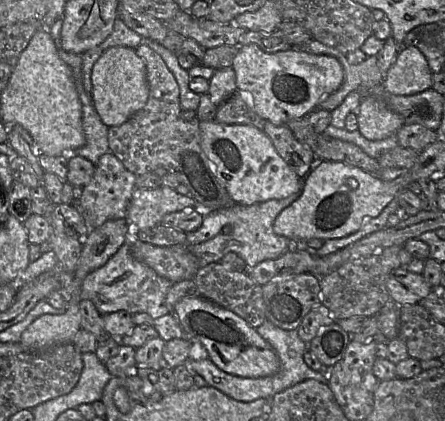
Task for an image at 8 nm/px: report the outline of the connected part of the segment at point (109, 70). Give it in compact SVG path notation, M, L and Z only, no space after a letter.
M114 46L106 50L93 65L91 83L94 107L108 127L125 123L146 105L149 97L146 65L133 48Z

